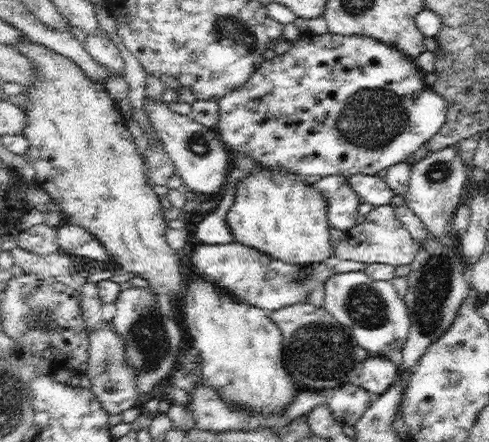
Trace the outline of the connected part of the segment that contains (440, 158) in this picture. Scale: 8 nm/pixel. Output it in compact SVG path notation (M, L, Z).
M458 146L431 151L422 160L414 161L412 166L412 182L409 191L403 195L406 203L425 224L428 233L437 238L445 237L452 233L455 212L464 203L461 195L469 177L469 168L463 164Z

